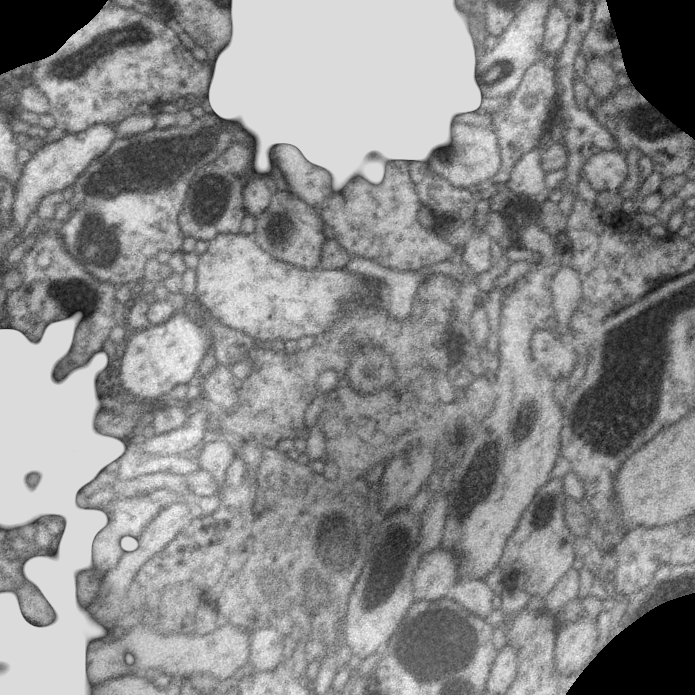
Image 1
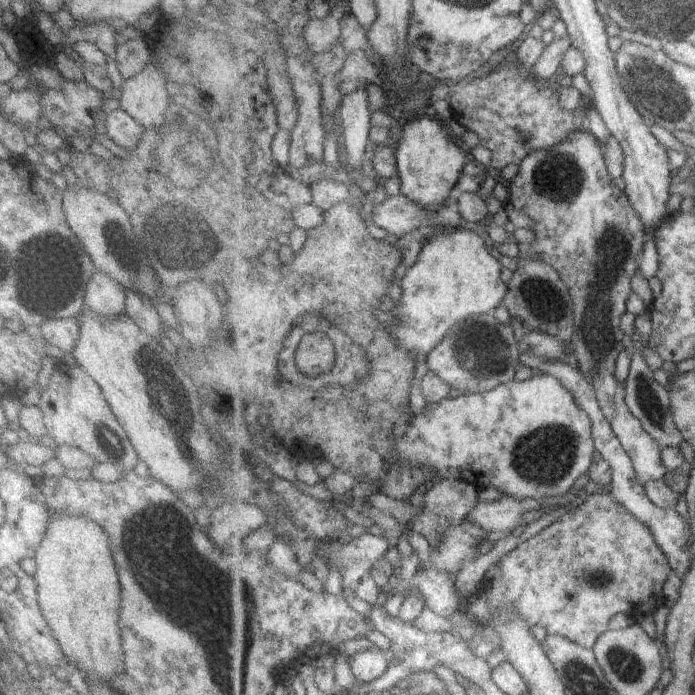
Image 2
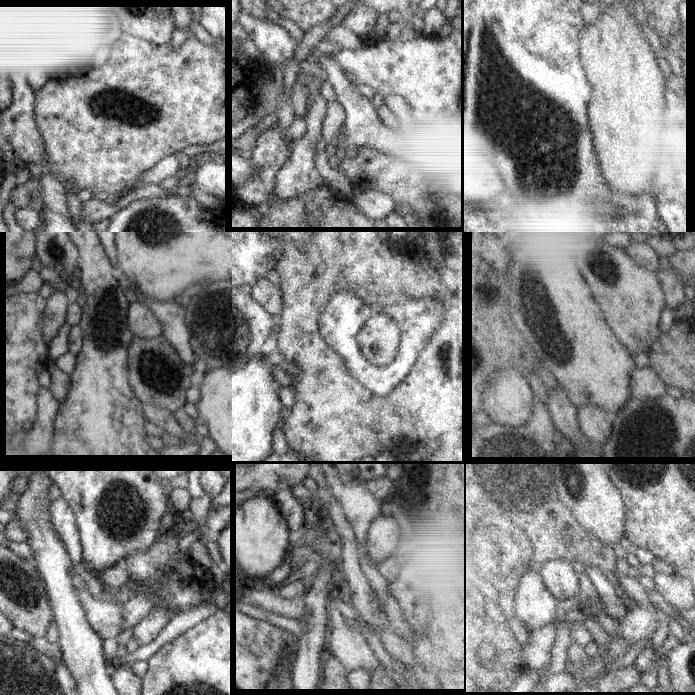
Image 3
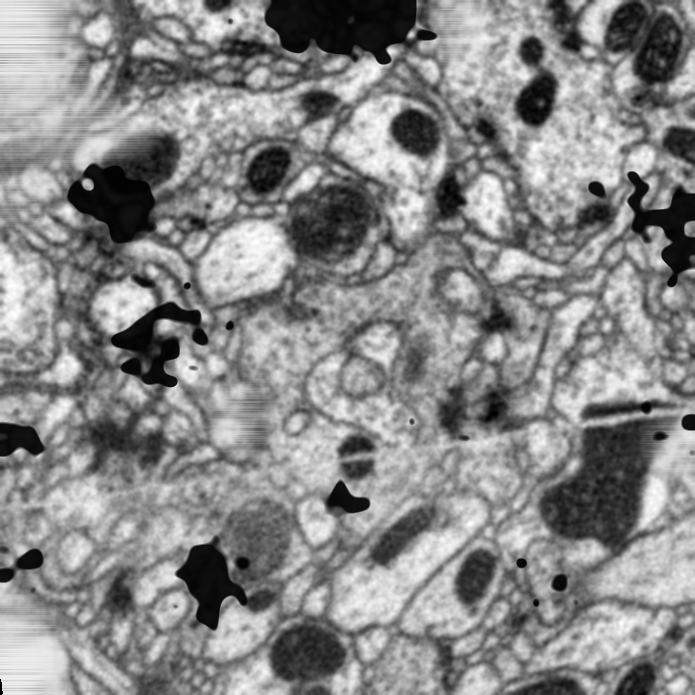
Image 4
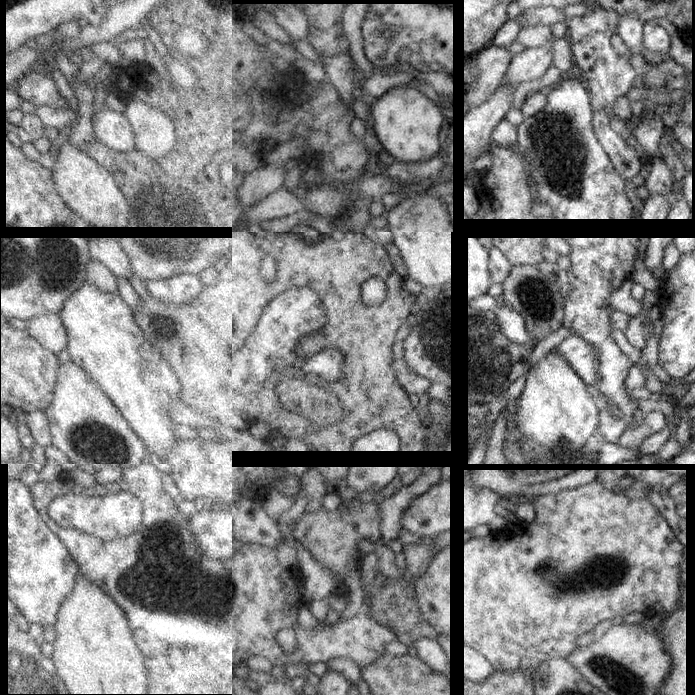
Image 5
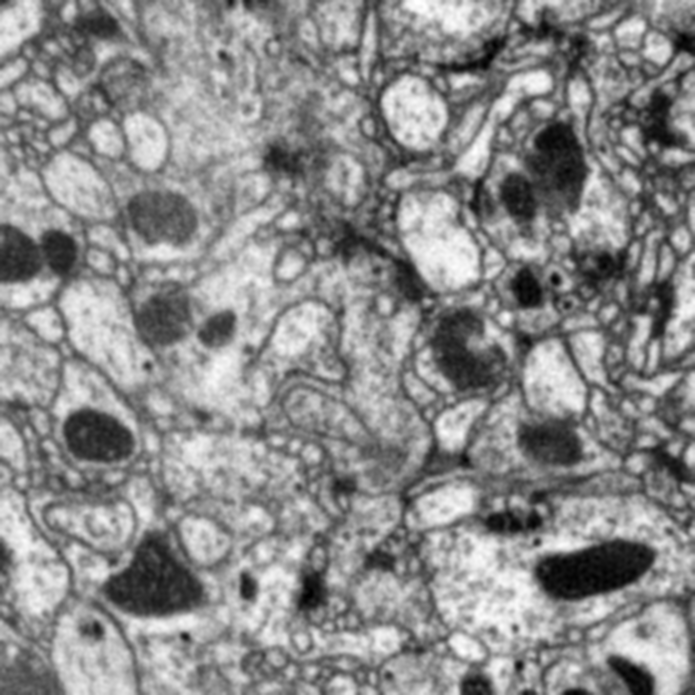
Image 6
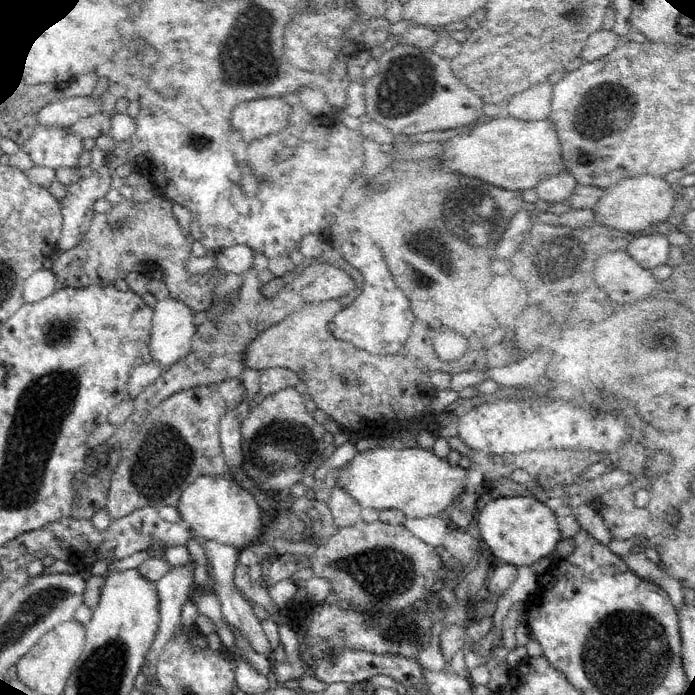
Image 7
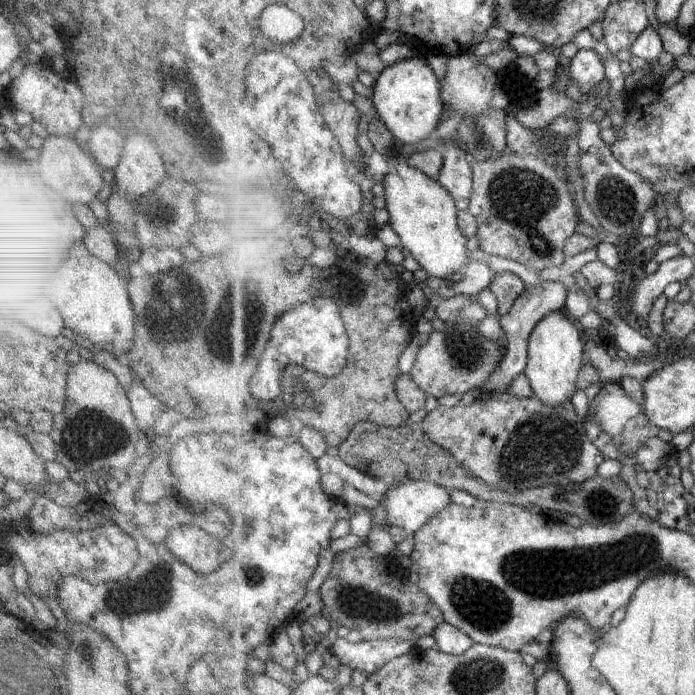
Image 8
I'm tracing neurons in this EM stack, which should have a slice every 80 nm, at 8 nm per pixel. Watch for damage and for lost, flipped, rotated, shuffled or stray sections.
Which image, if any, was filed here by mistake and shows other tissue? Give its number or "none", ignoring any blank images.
none

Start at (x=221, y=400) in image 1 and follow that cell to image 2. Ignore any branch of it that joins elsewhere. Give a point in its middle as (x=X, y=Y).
(x=400, y=215)

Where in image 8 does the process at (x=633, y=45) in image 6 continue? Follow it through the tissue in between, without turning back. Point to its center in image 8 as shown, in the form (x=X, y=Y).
(x=626, y=21)

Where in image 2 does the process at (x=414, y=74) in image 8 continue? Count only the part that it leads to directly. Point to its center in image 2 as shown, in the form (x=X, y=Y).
(x=429, y=160)

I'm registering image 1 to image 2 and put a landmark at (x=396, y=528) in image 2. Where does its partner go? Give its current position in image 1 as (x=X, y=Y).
(x=480, y=215)

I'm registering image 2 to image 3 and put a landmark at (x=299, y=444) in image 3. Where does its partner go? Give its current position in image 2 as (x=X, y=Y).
(x=386, y=245)

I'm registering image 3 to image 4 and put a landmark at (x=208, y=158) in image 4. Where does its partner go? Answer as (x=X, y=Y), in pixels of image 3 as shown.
(x=137, y=431)

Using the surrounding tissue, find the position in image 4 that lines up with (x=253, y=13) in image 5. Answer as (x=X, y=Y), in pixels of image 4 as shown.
(x=26, y=480)

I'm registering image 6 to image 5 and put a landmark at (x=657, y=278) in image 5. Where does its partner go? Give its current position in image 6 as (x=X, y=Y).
(x=653, y=273)

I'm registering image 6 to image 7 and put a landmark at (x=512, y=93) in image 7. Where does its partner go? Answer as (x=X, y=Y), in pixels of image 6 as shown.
(x=45, y=342)

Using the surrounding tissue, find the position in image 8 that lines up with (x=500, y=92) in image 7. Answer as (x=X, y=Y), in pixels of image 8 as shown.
(x=50, y=353)

